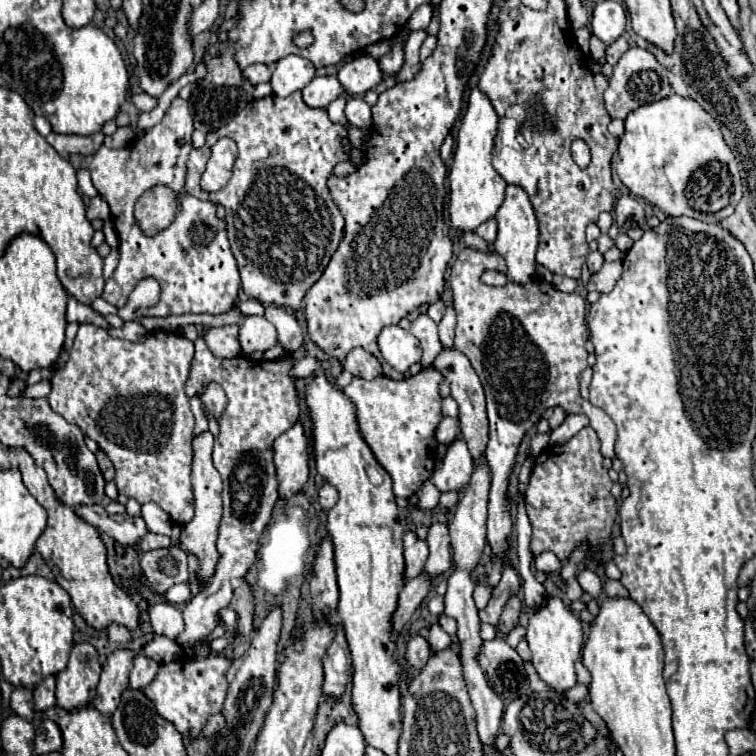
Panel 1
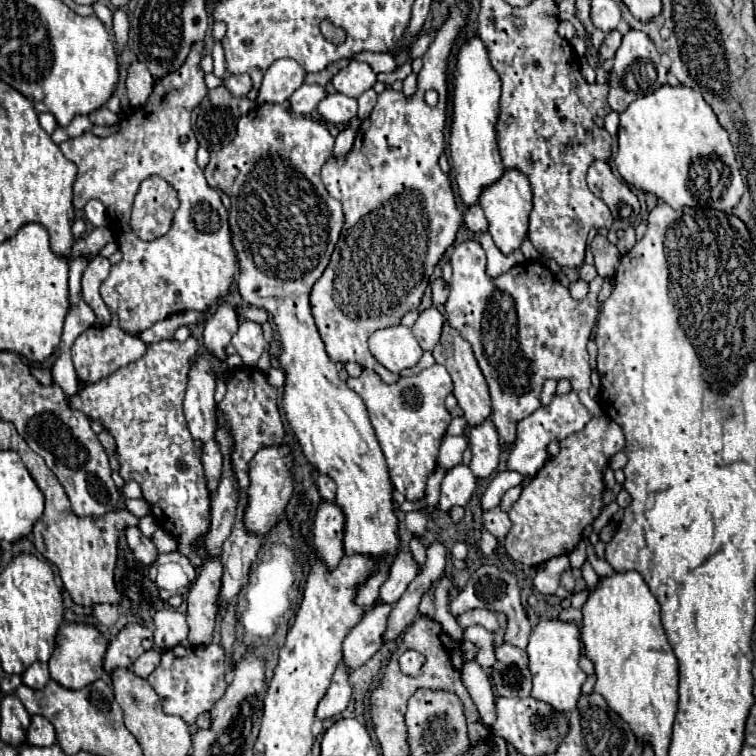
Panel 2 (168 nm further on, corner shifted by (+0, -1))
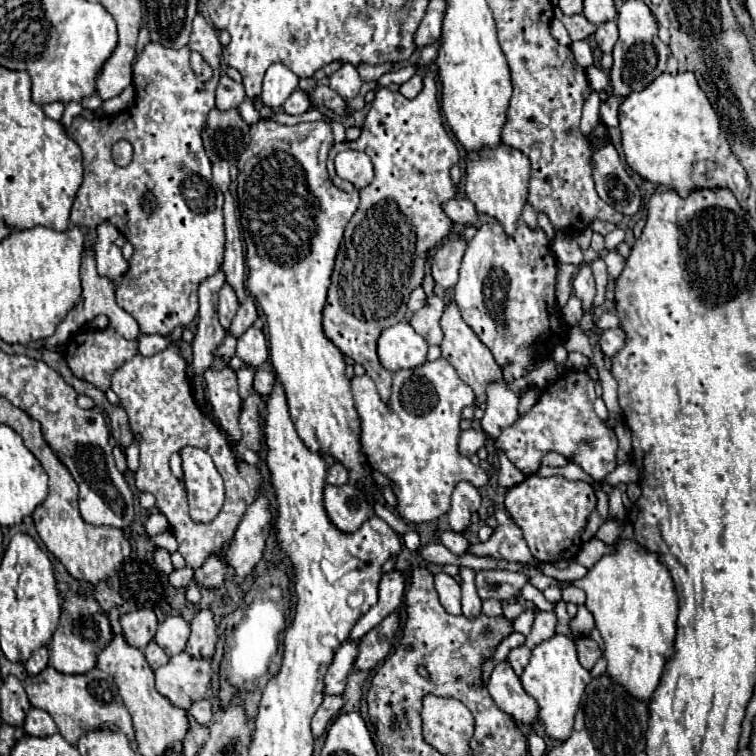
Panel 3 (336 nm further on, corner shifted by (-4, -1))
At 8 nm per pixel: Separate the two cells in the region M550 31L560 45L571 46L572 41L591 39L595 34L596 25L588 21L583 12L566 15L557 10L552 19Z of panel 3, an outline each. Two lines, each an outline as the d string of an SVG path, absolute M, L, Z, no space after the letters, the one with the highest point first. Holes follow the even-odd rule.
M557 10L554 14L554 18L558 18L563 22L563 26L566 27L572 41L589 40L595 34L596 25L588 21L585 15L583 15L583 12L574 15L566 15L560 10Z
M552 19L550 31L551 35L553 35L554 39L557 40L560 45L571 46L572 40L569 36L569 32L566 27L563 26L563 22L561 22L560 19Z

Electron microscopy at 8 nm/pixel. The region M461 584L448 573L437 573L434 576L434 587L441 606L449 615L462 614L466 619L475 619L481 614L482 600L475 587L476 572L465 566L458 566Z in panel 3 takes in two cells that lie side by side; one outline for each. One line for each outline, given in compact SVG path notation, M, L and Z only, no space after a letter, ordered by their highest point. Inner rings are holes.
M458 566L458 574L461 577L462 590L462 615L466 619L475 619L481 614L482 600L475 587L476 572L465 566Z
M437 573L434 576L434 587L439 596L441 606L449 615L457 616L462 614L462 590L461 586L455 581L452 575L448 573Z

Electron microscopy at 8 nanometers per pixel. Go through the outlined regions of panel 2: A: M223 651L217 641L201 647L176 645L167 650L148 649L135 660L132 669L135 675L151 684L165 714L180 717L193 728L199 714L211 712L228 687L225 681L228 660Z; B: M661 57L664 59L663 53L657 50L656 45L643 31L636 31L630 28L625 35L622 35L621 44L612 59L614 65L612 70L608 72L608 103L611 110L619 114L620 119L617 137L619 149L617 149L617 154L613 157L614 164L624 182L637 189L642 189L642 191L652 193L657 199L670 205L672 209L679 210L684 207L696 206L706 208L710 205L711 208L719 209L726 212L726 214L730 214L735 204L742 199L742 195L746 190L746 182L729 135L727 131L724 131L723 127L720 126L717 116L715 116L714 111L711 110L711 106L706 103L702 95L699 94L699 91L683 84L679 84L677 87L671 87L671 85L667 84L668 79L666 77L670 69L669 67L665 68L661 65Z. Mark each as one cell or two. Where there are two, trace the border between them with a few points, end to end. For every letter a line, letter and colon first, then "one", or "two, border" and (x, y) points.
A: two, border (162, 650), (159, 664), (146, 678)
B: two, border (666, 84), (661, 84), (647, 94), (635, 98), (619, 114)

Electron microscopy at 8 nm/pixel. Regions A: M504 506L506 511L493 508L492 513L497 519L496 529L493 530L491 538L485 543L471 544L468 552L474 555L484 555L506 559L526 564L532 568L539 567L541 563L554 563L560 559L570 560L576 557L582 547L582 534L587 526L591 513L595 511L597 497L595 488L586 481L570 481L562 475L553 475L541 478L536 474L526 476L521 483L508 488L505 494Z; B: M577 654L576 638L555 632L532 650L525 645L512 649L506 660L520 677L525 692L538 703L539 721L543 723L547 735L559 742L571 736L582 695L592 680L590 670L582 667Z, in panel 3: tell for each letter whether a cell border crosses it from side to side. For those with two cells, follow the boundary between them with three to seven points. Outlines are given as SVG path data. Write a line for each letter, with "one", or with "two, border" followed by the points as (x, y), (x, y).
A: two, border (505, 512), (522, 533), (530, 552), (542, 562)
B: two, border (532, 650), (526, 664), (521, 677)

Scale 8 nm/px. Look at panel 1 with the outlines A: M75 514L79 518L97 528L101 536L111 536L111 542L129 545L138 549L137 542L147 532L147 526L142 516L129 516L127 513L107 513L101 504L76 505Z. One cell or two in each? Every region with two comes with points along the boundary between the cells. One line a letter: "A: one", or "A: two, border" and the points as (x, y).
A: one

